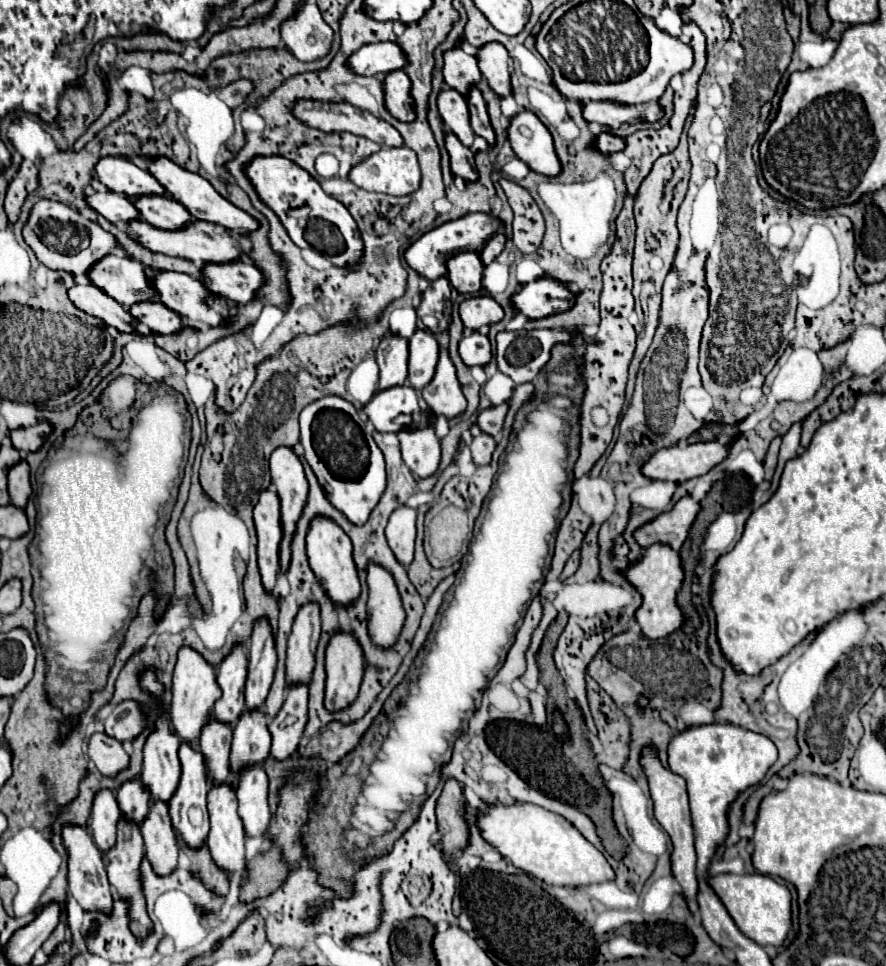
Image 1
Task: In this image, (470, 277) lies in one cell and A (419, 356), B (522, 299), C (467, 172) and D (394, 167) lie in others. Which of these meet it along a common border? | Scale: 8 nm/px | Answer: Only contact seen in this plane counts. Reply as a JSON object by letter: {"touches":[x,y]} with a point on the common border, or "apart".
{"A":"apart","B":"apart","C":"apart","D":"apart"}

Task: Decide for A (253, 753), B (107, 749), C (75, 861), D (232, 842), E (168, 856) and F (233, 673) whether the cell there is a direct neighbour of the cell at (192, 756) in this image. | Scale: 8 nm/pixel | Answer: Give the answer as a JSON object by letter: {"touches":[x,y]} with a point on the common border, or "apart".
{"A":"apart","B":"apart","C":"apart","D":{"touches":[207,811]},"E":{"touches":[169,815]},"F":"apart"}

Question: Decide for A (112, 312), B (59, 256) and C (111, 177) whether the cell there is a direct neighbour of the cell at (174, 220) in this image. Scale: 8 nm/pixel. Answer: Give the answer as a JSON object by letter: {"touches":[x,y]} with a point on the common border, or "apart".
{"A":"apart","B":"apart","C":{"touches":[149,194]}}

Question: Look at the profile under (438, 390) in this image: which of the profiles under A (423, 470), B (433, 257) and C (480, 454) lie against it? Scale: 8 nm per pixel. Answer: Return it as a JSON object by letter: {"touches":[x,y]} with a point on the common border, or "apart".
{"A":{"touches":[431,412]},"B":"apart","C":"apart"}

